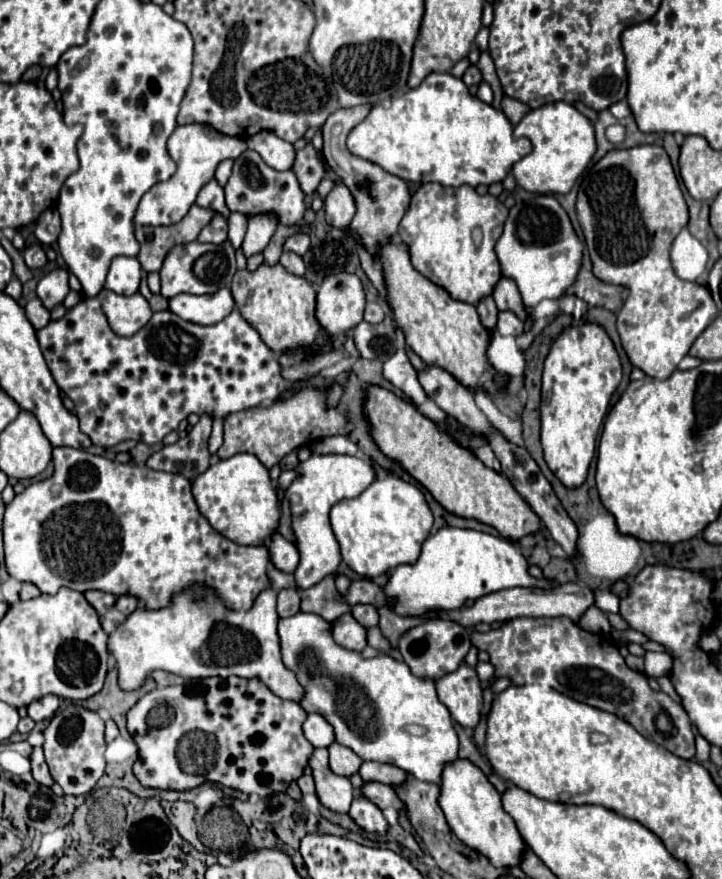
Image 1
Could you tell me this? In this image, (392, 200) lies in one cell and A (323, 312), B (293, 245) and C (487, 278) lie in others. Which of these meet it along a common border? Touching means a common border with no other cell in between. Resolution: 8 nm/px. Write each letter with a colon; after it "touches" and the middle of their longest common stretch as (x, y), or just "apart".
A: apart
B: apart
C: touches (403, 216)

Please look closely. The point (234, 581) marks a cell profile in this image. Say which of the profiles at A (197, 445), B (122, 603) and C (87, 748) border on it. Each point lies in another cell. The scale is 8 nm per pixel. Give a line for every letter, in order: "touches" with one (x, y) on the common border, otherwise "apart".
A: touches (169, 472)
B: touches (130, 596)
C: apart

